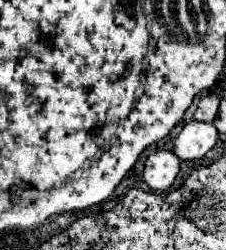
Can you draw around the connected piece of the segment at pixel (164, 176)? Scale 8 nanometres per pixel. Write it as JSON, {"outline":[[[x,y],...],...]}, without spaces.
{"outline":[[[155,151],[145,161],[143,181],[153,191],[165,191],[171,187],[179,173],[179,157],[173,151]]]}

